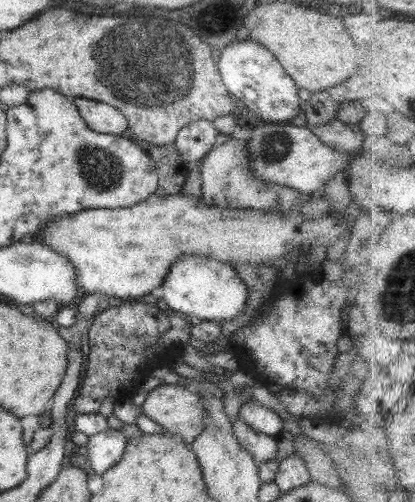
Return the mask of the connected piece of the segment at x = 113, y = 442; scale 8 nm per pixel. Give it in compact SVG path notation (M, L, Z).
M109 428L105 432L89 436L87 446L81 451L87 456L96 474L101 475L115 466L115 462L119 462L127 440L123 432Z

